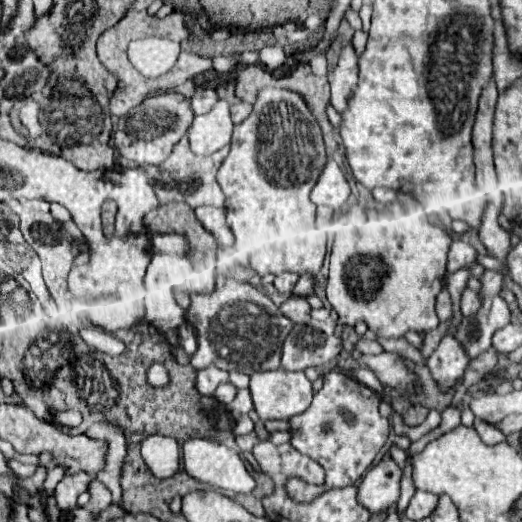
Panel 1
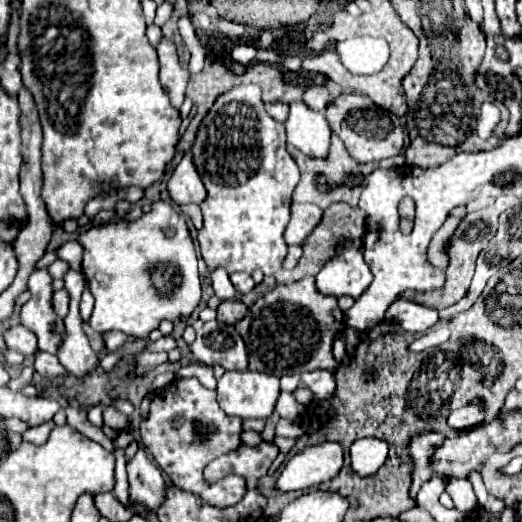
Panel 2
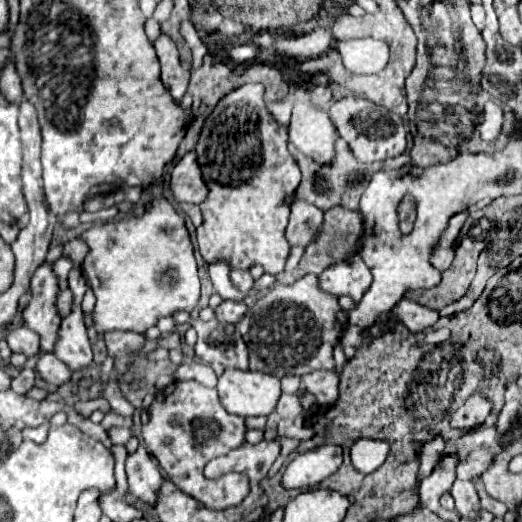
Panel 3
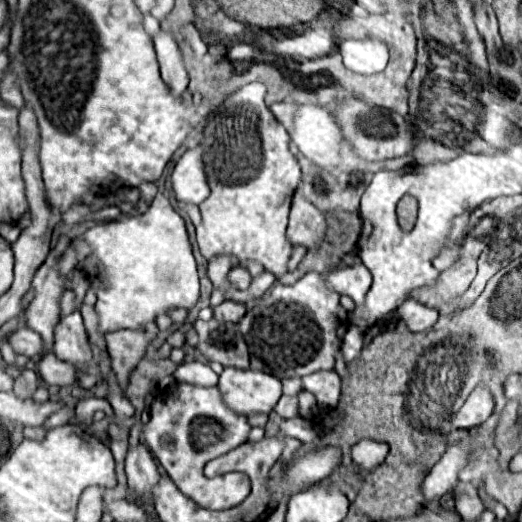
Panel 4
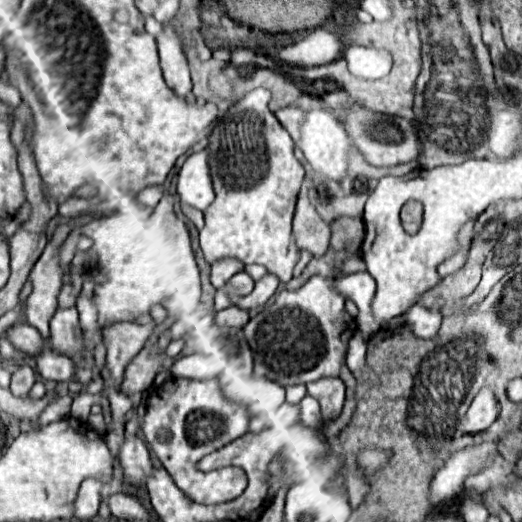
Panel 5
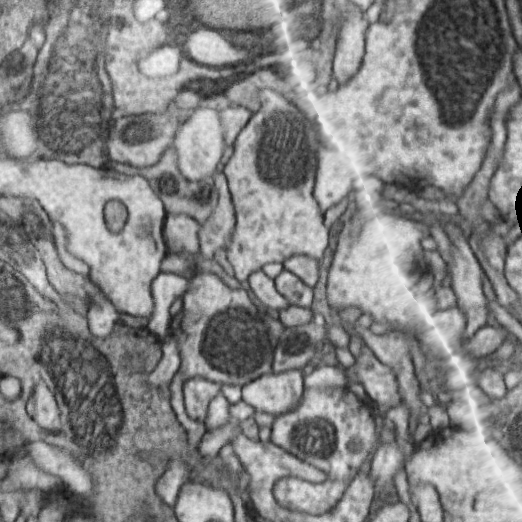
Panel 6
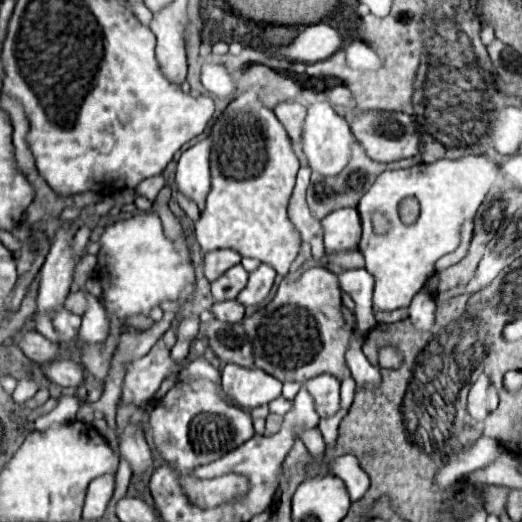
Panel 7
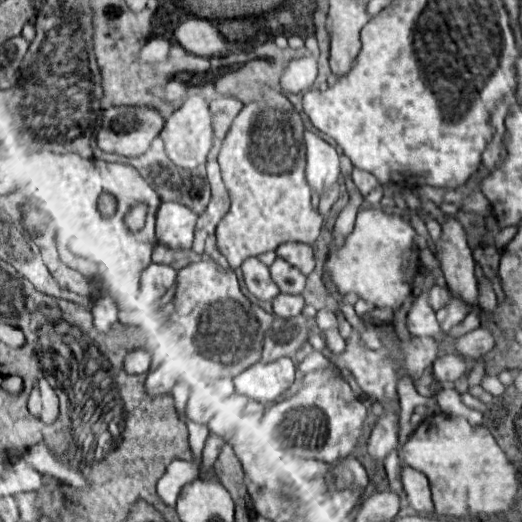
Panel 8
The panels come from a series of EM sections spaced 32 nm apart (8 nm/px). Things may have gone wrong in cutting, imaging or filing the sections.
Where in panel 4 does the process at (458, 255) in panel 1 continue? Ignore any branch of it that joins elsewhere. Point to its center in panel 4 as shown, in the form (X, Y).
(81, 249)

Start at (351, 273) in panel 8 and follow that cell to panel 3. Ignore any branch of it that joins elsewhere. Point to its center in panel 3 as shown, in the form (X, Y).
(144, 268)

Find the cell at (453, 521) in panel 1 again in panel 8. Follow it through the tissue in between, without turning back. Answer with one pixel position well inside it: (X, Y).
(415, 484)

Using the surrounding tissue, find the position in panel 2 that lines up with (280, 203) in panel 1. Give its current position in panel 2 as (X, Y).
(235, 202)

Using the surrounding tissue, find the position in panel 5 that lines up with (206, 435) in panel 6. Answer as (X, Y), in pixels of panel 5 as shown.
(320, 436)

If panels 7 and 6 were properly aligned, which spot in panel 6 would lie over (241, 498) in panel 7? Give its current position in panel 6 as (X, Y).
(282, 503)

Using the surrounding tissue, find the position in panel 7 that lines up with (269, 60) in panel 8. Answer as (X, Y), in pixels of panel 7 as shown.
(247, 66)

